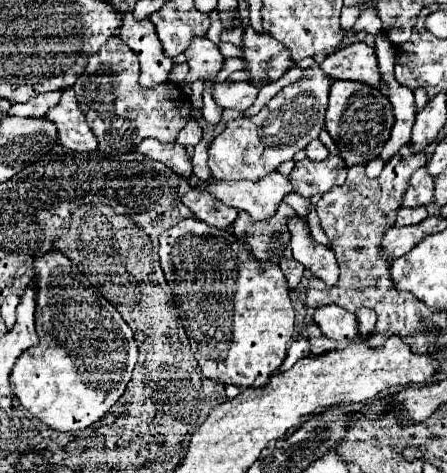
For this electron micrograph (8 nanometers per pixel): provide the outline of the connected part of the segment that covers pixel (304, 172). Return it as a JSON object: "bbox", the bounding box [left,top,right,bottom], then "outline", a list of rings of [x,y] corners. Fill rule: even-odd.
{"bbox":[290,156,346,200],"outline":[[[328,156],[322,162],[312,162],[308,158],[296,162],[294,172],[290,174],[290,180],[296,188],[296,192],[300,196],[304,196],[306,200],[316,196],[316,194],[324,194],[334,186],[342,186],[346,178],[346,166],[342,162],[342,158],[338,156]]]}

